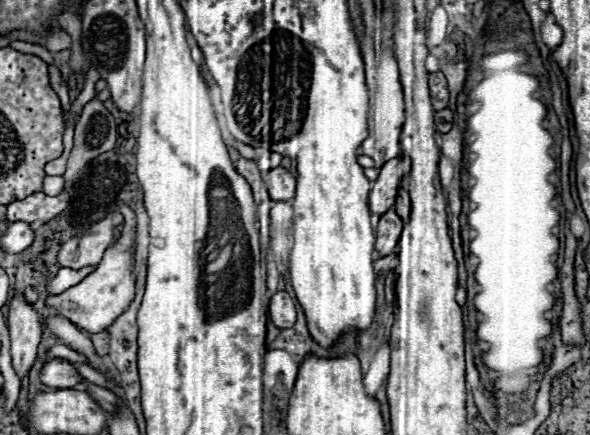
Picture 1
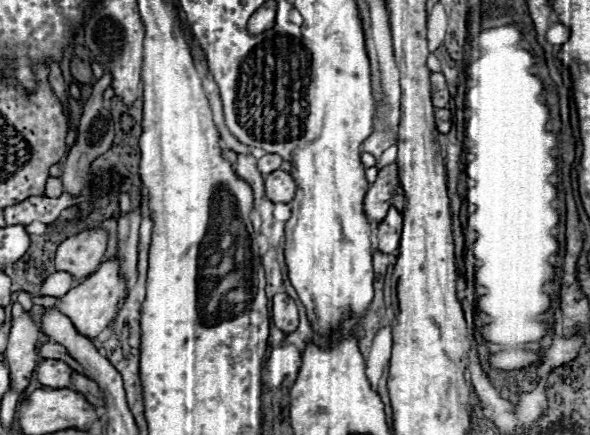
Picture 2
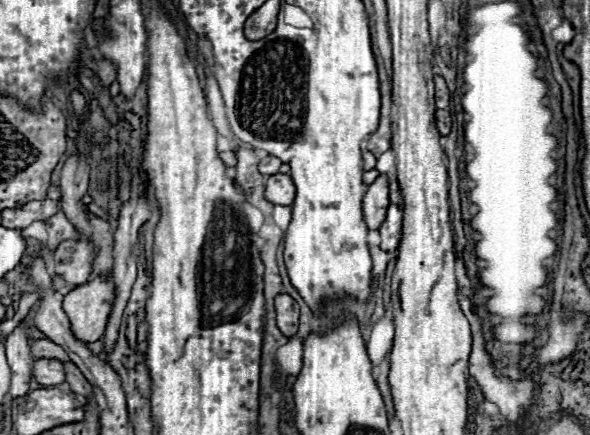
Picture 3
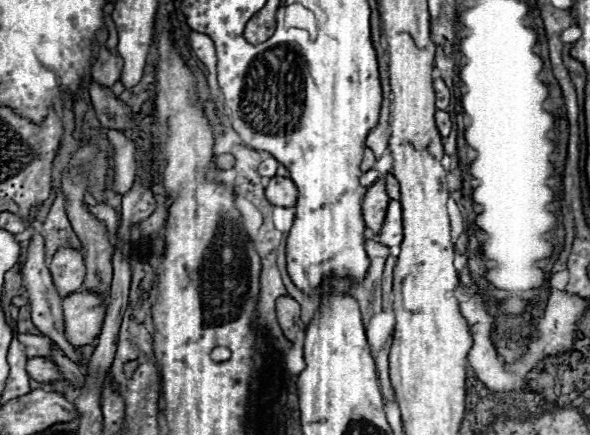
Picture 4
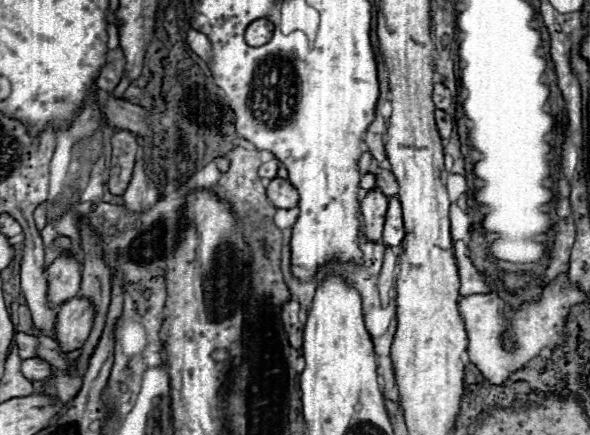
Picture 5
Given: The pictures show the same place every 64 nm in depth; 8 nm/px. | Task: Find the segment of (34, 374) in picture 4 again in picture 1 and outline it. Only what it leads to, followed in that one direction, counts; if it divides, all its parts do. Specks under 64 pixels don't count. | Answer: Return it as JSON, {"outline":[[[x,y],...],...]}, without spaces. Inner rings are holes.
{"outline":[[[52,358],[44,364],[40,372],[40,380],[42,384],[52,386],[52,388],[74,388],[80,382],[80,376],[70,362]]]}

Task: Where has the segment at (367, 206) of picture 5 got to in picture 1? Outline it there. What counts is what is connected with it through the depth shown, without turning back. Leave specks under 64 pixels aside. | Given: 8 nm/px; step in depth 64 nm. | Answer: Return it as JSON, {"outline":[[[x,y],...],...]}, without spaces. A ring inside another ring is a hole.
{"outline":[[[392,158],[382,168],[370,190],[368,208],[372,214],[382,216],[388,208],[394,206],[402,178],[410,172],[410,162],[406,158]]]}

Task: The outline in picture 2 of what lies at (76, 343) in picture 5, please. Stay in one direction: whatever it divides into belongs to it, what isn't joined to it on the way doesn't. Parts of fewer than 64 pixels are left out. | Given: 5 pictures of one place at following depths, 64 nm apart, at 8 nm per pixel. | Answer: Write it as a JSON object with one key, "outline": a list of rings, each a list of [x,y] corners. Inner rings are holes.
{"outline":[[[114,258],[110,262],[102,262],[94,274],[90,274],[82,284],[72,288],[62,298],[54,300],[52,296],[42,296],[42,298],[36,298],[36,304],[42,304],[42,306],[54,306],[56,304],[58,310],[62,310],[62,314],[66,314],[72,320],[74,328],[82,336],[94,340],[116,318],[118,306],[122,304],[124,296],[126,296],[126,284],[122,282],[122,278],[118,274],[118,258]]]}

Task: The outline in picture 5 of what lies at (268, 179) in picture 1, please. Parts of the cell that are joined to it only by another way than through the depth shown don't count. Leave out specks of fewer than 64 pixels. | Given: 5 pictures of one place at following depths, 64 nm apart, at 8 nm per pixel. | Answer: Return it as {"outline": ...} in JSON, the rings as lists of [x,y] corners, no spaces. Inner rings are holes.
{"outline":[[[274,178],[270,182],[270,186],[268,186],[268,198],[270,198],[270,202],[276,208],[282,208],[282,210],[296,208],[298,200],[300,200],[300,196],[294,190],[294,186],[288,180],[282,180],[282,178]]]}

